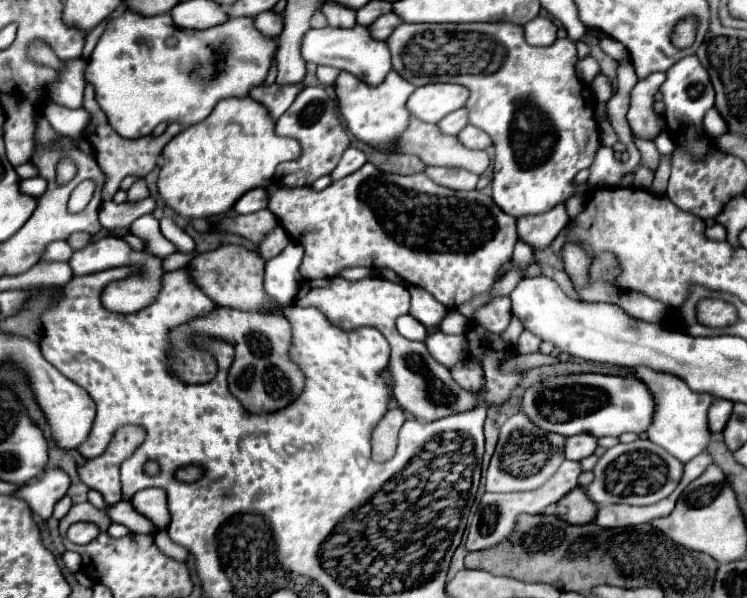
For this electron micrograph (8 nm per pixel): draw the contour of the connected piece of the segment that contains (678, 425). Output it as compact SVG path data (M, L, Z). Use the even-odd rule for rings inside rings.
M635 368L637 378L649 388L655 400L655 412L653 412L653 422L645 430L647 438L665 448L669 454L673 454L677 460L687 462L693 456L701 454L711 438L711 432L707 428L707 408L711 404L711 398L707 394L697 394L683 384L677 376L667 376L663 372L651 372L651 368Z

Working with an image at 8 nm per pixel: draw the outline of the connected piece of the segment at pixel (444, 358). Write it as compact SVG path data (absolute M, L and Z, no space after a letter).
M433 332L427 336L425 340L431 356L441 362L443 366L451 368L457 360L463 360L467 356L467 338L461 336L451 336L451 334L443 334L443 332Z

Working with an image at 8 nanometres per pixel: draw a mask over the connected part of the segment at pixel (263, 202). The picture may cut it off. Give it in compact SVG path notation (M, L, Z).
M255 188L247 194L243 194L241 200L237 200L235 212L237 214L253 214L253 212L265 210L267 204L269 204L269 192L265 188Z

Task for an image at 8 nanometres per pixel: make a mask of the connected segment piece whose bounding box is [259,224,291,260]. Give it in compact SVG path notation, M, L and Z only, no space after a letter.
M277 224L271 232L267 232L265 236L263 236L263 240L259 242L259 254L263 256L263 258L273 258L273 256L277 256L285 246L287 246L287 242L289 242L291 238L287 236L287 232L281 228L281 224Z

